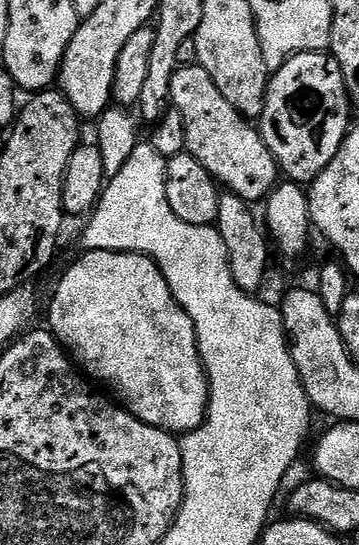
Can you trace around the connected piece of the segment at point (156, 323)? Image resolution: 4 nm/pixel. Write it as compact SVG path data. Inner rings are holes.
M89 249L82 255L80 261L73 262L64 271L51 297L46 322L50 332L84 374L95 376L116 393L114 396L128 413L167 433L192 433L207 417L207 373L199 357L193 319L173 299L173 291L169 291L169 283L165 283L165 275L161 275L153 259L140 253L114 253L104 249Z

